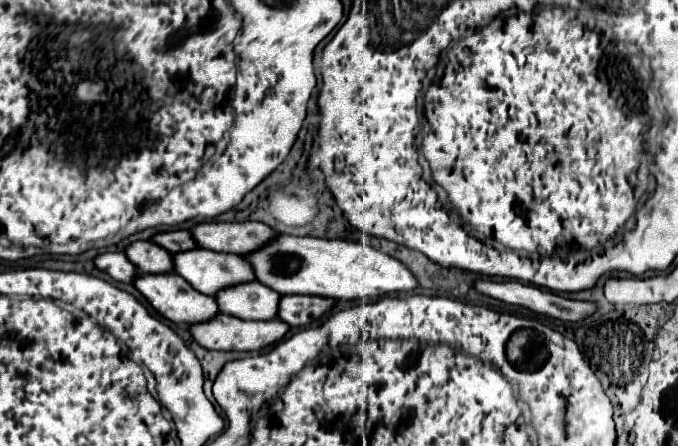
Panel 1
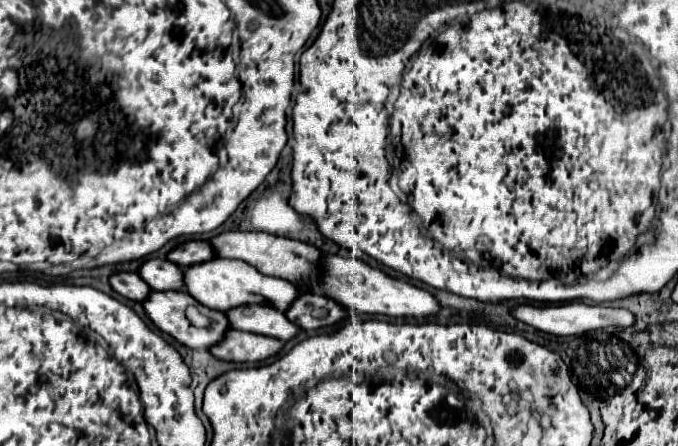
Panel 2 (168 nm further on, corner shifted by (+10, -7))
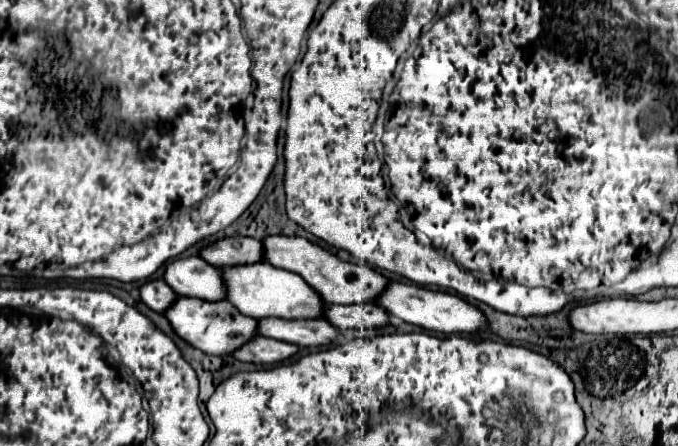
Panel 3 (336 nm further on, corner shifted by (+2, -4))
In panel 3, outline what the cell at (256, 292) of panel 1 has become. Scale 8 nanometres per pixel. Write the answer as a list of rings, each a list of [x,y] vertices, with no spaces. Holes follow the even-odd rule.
[[[265,317],[259,319],[257,333],[277,339],[277,341],[287,341],[299,347],[319,347],[327,345],[337,337],[337,329],[323,317],[319,319],[277,319],[277,317]]]

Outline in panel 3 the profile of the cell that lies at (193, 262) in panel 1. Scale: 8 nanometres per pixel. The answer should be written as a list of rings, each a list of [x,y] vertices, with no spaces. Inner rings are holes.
[[[257,261],[251,265],[235,265],[225,267],[221,271],[221,279],[225,283],[227,297],[243,315],[253,319],[261,317],[283,317],[283,319],[315,319],[321,317],[323,301],[321,297],[297,275],[277,269],[265,261]]]

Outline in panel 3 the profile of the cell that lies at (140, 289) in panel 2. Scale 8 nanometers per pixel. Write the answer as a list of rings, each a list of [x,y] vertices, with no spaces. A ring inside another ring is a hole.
[[[163,279],[143,283],[139,287],[139,293],[141,293],[141,301],[157,313],[165,313],[165,309],[177,299],[173,289]]]

